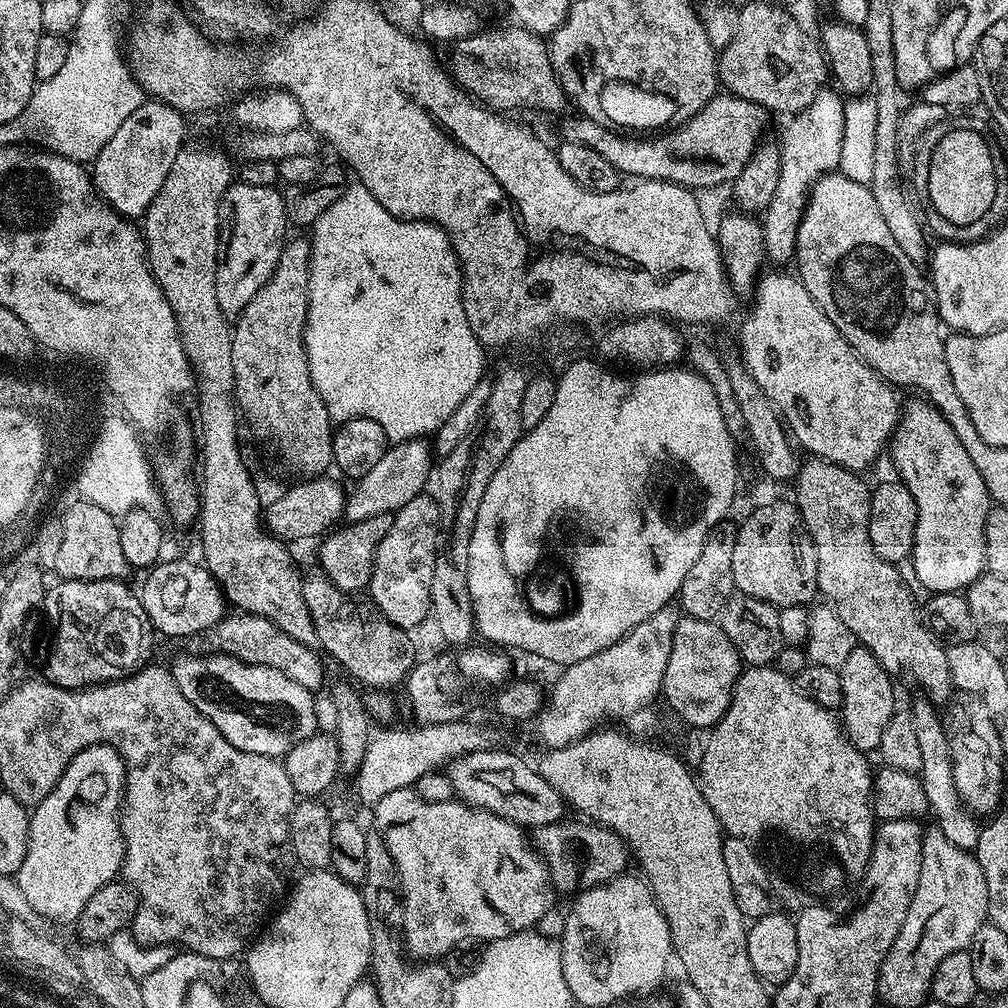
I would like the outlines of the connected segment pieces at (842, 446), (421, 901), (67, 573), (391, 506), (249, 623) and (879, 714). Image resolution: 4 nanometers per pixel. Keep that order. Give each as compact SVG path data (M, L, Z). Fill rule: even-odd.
M765 271L754 289L754 295L752 309L740 324L738 349L745 368L754 382L758 382L768 401L775 404L776 411L800 448L802 446L813 457L829 460L840 468L863 473L863 468L870 467L883 448L885 451L892 431L900 421L902 404L896 401L897 393L856 355L848 341L842 338L838 326L826 318L814 298L810 298L806 286L802 286L795 275Z
M415 787L393 790L374 805L376 811L375 831L386 842L386 850L390 850L390 858L394 858L394 866L398 870L400 887L404 889L404 927L402 935L407 951L413 957L428 962L433 958L443 958L458 942L466 942L466 938L478 938L485 942L501 940L510 934L527 932L535 929L542 918L542 914L553 907L554 889L552 887L552 874L544 859L526 837L525 829L519 824L510 822L506 818L498 818L498 814L490 814L481 808L474 808L459 799L453 798L446 802L426 802L416 793Z
M75 502L64 512L64 525L60 528L60 545L56 548L56 557L52 564L60 575L61 581L65 580L119 580L129 575L130 569L126 562L126 554L122 554L120 529L117 517L111 516L102 506L94 506L87 502Z
M422 438L393 443L365 476L355 481L353 488L356 489L353 492L351 489L344 502L343 519L353 524L375 516L388 516L406 506L410 498L421 495L427 489L424 488L427 484L429 487L434 472L434 452L429 443L428 446L426 443L428 442Z
M225 615L224 619L218 621L207 633L206 639L212 647L209 649L225 656L233 656L247 664L270 666L286 674L286 678L294 678L298 686L306 686L313 694L319 693L325 687L324 664L320 661L321 653L316 648L307 648L305 644L298 642L298 638L292 638L265 616L235 615Z
M863 646L850 650L846 662L838 671L842 678L842 727L848 734L848 741L859 752L875 753L882 742L882 730L886 730L886 722L890 722L890 718L898 710L893 677L888 675L882 662Z

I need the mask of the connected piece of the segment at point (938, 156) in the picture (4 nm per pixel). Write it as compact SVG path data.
M956 128L948 132L928 156L929 178L926 199L930 208L954 224L977 221L990 209L994 199L995 176L991 157L993 145L972 128Z

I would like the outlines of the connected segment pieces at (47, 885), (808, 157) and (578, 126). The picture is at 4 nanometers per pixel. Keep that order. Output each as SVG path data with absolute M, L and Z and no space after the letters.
M95 744L76 755L50 794L36 805L31 813L26 858L15 878L37 917L74 922L82 914L86 902L90 902L90 898L94 898L102 886L113 883L121 875L124 866L124 831L120 828L120 814L127 779L128 770L118 750L108 744Z
M836 90L825 91L811 104L791 117L784 137L778 140L782 170L778 174L778 186L768 209L762 213L766 256L771 260L793 259L796 250L796 231L808 203L808 193L813 184L827 172L839 169L839 154L842 151L843 110L845 101Z
M717 94L682 126L653 135L656 136L653 140L639 140L639 135L621 134L599 120L591 120L583 114L575 115L563 117L565 120L560 124L563 143L578 142L582 146L590 146L590 150L598 150L598 154L602 154L602 158L606 158L606 162L625 177L668 180L672 184L687 185L689 176L692 180L700 180L702 187L712 188L720 180L720 156L743 162L752 155L752 149L761 139L766 112L759 104L741 96Z

